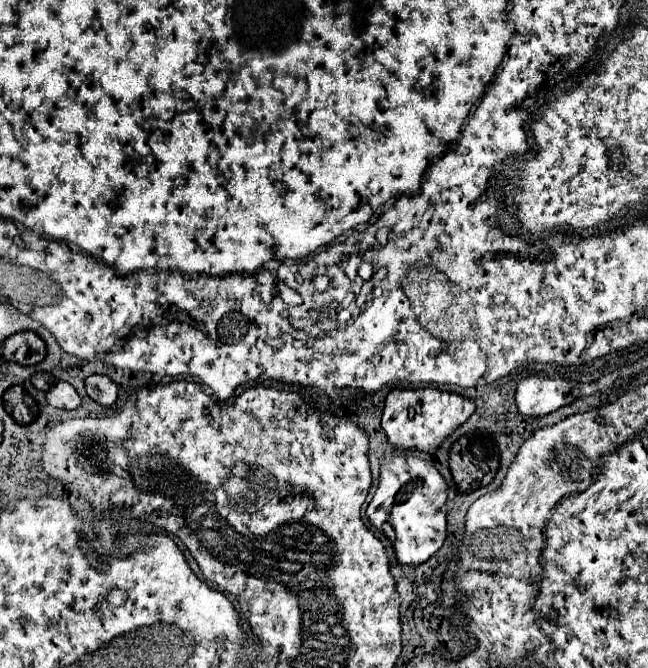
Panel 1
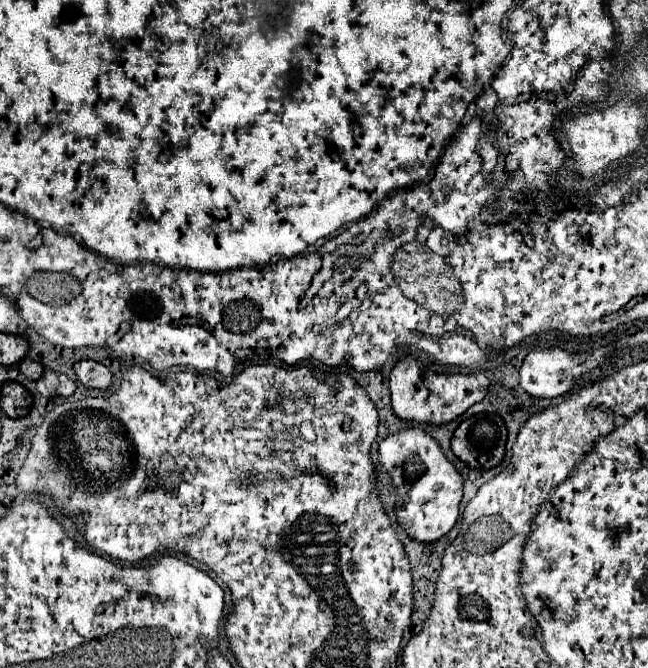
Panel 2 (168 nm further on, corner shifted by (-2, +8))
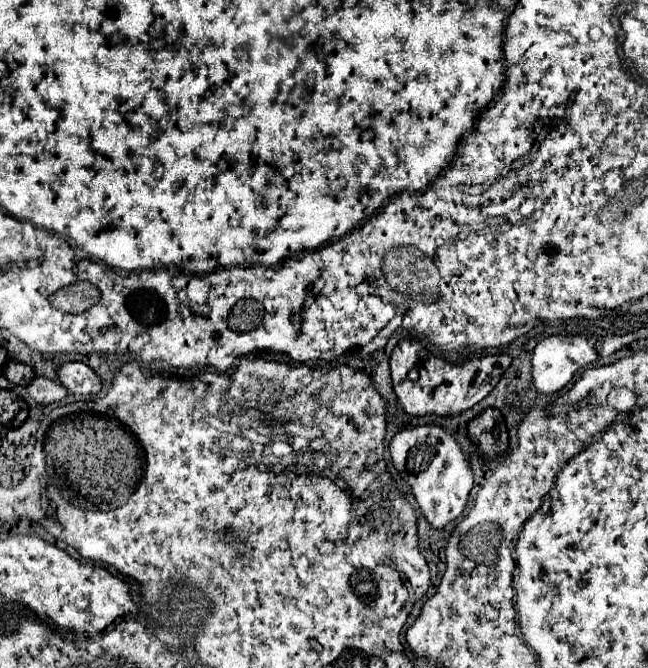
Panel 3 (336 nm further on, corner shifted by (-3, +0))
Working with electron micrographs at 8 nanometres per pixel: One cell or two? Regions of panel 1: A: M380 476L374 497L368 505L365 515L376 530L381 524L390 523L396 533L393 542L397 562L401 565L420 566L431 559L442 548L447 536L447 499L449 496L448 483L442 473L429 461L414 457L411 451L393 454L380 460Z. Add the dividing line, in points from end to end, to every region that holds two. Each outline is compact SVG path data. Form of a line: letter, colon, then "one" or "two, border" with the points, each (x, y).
A: one

